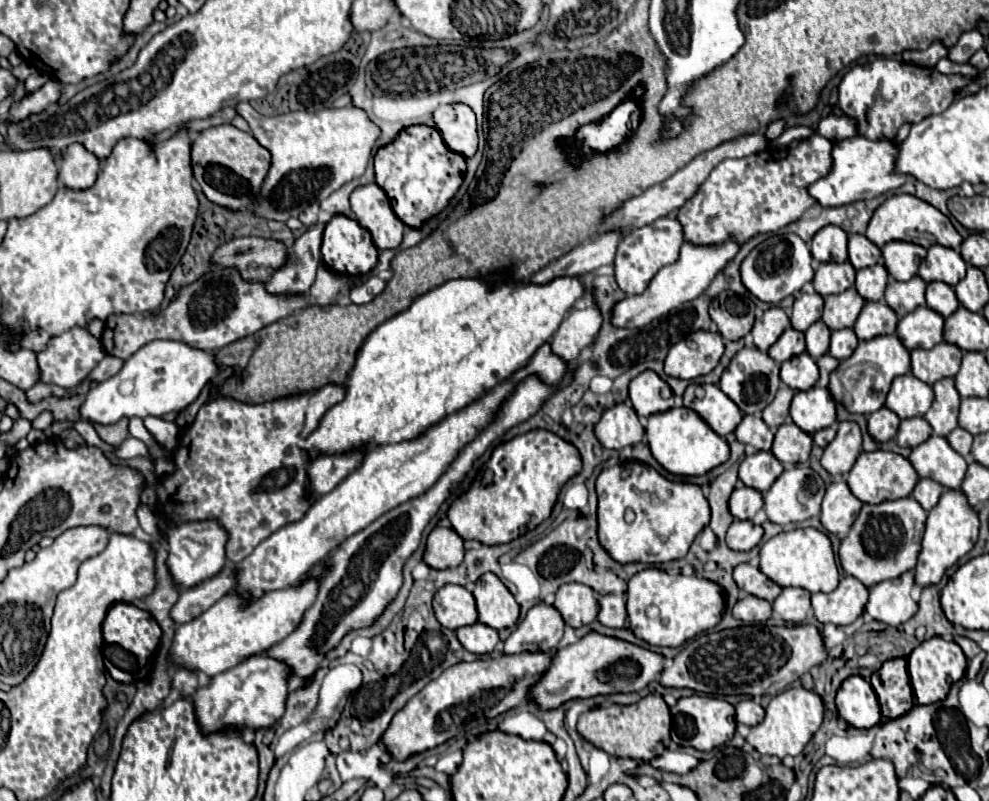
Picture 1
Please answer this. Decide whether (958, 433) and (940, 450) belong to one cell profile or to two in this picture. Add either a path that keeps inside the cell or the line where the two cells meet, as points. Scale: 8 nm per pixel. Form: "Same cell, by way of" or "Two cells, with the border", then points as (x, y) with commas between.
Two cells, with the border (947, 437), (947, 440), (949, 440), (949, 444), (959, 454), (961, 454), (961, 456), (964, 456), (969, 462)

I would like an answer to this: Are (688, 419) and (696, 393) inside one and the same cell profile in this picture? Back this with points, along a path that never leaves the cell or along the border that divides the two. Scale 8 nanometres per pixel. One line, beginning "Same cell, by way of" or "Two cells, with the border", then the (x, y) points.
Two cells, with the border (680, 404), (695, 410), (719, 436), (729, 438)

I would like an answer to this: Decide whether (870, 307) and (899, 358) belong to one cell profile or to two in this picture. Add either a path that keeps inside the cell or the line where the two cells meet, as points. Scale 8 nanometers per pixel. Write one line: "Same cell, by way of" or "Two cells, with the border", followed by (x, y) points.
Two cells, with the border (860, 341), (871, 340), (871, 338), (875, 338), (875, 336), (896, 333)

